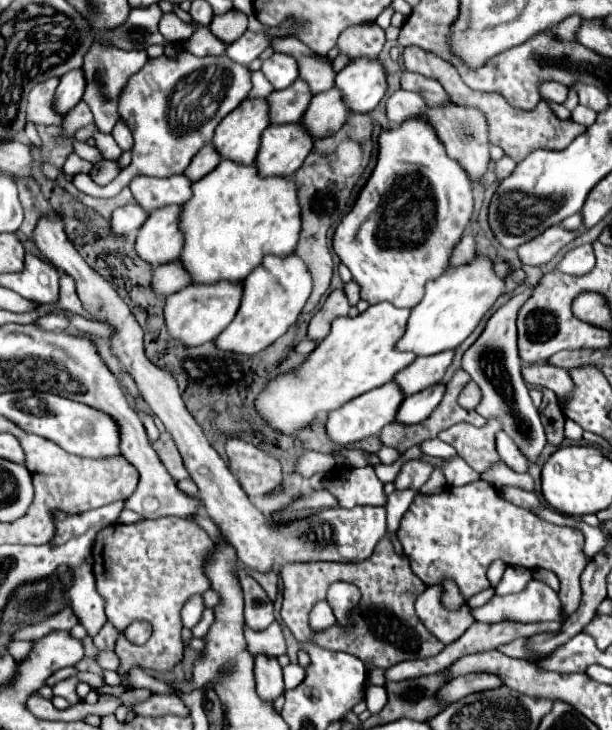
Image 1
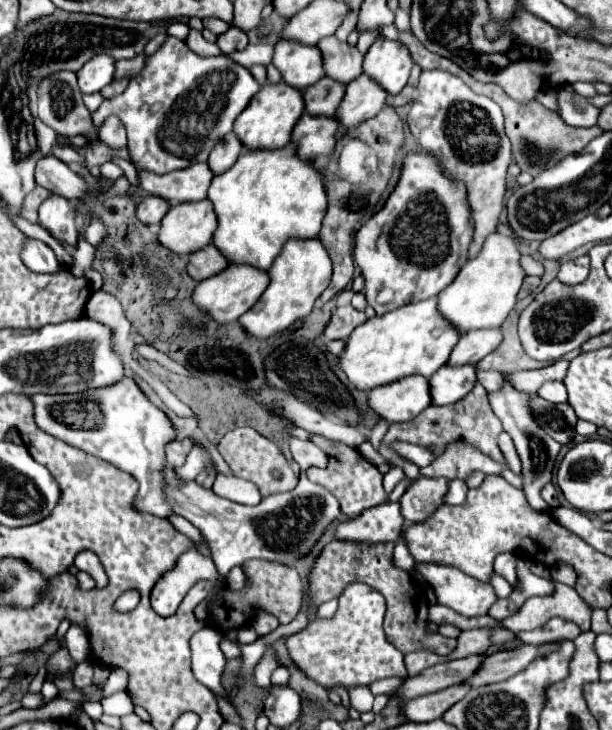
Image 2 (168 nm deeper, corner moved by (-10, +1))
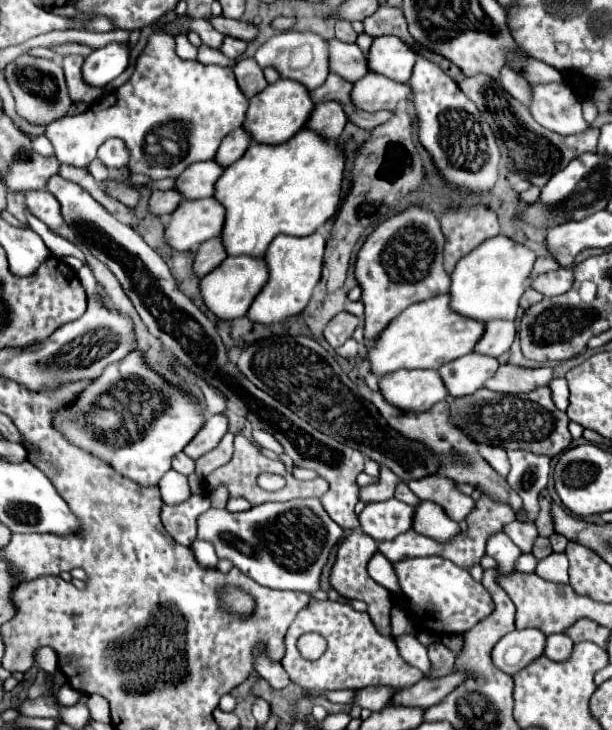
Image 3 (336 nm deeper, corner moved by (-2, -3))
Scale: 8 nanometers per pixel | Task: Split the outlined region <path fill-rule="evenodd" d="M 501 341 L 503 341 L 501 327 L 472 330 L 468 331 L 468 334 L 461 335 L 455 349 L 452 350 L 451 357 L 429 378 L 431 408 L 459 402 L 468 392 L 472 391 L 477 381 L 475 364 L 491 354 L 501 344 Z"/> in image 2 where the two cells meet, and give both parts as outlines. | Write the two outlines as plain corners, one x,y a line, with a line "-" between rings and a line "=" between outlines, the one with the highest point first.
501,327
468,331
468,334
461,335
445,365
475,365
491,354
501,344
501,341
503,341
=
442,365
429,378
431,408
459,402
475,386
475,365

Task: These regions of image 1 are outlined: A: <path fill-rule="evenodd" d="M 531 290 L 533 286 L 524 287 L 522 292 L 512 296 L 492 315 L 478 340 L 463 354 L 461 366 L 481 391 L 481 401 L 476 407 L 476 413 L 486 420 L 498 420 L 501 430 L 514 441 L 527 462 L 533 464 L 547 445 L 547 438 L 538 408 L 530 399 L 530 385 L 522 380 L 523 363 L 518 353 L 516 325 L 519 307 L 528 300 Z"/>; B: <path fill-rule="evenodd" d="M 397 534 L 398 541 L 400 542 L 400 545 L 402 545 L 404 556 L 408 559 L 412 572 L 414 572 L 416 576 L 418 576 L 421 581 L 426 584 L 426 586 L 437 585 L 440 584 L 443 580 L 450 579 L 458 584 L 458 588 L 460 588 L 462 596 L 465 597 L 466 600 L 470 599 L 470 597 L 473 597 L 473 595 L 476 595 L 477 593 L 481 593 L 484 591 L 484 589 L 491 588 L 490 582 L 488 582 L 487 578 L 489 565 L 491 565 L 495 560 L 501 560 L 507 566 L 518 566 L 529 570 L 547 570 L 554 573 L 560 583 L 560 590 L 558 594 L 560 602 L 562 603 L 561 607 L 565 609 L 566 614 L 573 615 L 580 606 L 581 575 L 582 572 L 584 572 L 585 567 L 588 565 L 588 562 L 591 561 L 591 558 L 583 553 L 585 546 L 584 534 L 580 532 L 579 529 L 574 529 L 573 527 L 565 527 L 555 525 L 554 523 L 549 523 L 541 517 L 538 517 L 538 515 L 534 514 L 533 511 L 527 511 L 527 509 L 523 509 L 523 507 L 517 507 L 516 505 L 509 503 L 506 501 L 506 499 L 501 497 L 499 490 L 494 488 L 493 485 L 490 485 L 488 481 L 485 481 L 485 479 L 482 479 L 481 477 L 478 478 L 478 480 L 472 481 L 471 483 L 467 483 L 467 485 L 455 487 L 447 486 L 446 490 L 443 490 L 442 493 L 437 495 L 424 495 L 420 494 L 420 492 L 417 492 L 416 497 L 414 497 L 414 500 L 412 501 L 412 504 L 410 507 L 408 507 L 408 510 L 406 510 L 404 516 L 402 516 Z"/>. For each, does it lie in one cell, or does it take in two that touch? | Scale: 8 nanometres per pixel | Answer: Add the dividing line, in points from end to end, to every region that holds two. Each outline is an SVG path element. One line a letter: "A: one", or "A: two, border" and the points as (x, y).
A: one
B: one

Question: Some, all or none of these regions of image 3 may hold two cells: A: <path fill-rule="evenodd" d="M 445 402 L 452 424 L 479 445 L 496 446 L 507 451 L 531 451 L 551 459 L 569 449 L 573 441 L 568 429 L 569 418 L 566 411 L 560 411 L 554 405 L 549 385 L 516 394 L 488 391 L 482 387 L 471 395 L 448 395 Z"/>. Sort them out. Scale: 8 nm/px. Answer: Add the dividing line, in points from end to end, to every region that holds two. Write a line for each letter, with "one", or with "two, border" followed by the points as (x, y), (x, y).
A: one

